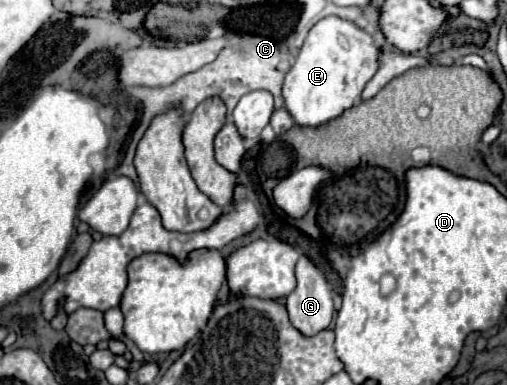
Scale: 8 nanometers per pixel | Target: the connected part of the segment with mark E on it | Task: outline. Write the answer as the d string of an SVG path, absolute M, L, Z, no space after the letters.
M325 17L309 31L283 83L285 109L295 125L319 127L357 103L365 83L377 71L377 49L373 49L373 41L377 41L375 35L339 17Z

